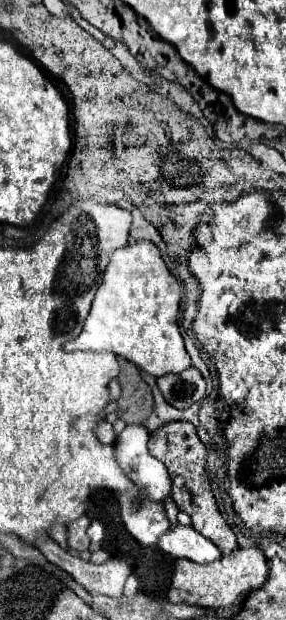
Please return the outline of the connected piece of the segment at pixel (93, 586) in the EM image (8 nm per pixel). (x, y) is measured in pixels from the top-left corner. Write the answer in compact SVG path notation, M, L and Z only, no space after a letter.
M41 538L37 542L37 550L55 566L65 570L75 578L77 584L81 584L87 592L95 594L105 594L105 596L121 596L123 594L123 584L127 576L131 574L131 568L125 560L119 558L109 558L103 564L93 564L89 566L87 560L81 560L79 556L73 556L71 552L59 548L51 538Z

